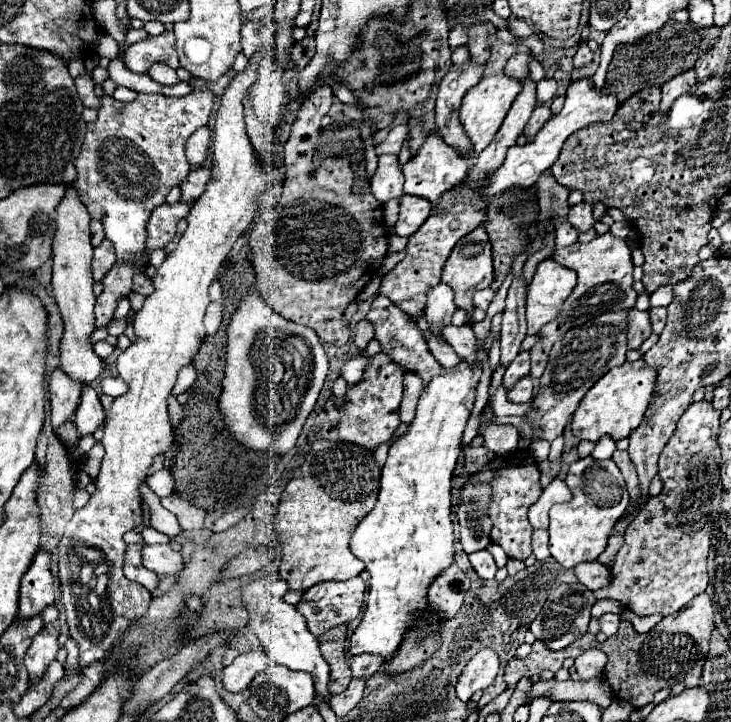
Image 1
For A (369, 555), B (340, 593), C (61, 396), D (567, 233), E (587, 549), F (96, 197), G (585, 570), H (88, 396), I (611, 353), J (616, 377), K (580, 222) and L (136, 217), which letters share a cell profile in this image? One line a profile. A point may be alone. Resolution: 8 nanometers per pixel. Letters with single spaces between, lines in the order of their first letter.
A
B
C
D
E
F L
G
H
I
J
K

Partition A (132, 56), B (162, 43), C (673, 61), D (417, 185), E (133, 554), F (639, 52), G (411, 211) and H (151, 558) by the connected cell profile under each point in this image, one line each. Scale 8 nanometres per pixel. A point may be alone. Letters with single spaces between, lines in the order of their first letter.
A B
C F
D
E
G
H

